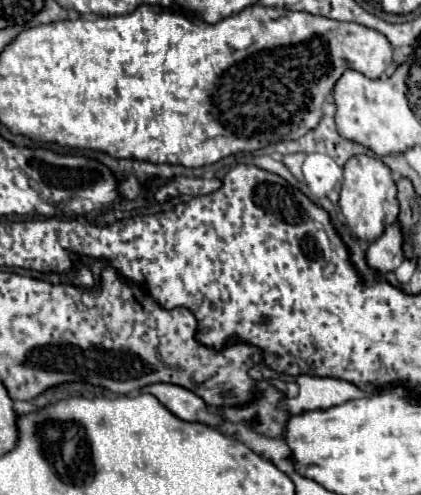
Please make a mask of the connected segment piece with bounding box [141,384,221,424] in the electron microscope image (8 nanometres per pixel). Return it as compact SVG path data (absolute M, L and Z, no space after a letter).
M151 384L151 386L143 388L141 392L153 394L169 412L173 412L177 418L181 418L185 422L197 422L197 414L199 414L199 422L203 422L203 424L221 422L221 418L217 414L211 414L207 410L207 406L203 404L203 400L199 396L195 396L193 392L189 392L181 386Z

